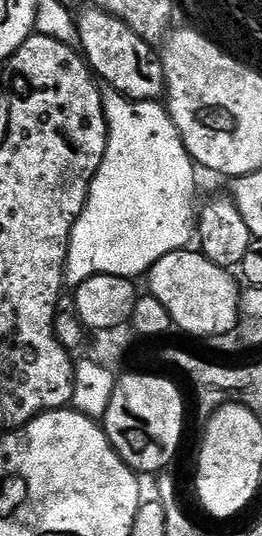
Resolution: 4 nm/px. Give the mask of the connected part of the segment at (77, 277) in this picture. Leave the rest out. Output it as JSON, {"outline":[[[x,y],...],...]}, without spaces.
{"outline":[[[105,88],[102,93],[104,99],[104,118],[108,124],[108,142],[106,151],[102,155],[102,163],[96,174],[92,176],[92,185],[88,189],[88,198],[84,204],[82,215],[74,223],[72,234],[68,240],[68,258],[64,264],[65,286],[75,287],[82,284],[86,279],[94,275],[118,275],[129,279],[147,274],[162,255],[170,255],[179,249],[189,248],[194,241],[194,226],[198,220],[198,200],[196,201],[196,173],[198,166],[188,153],[188,149],[182,143],[182,135],[170,119],[167,108],[159,100],[154,101],[131,101],[130,98],[122,96],[114,89]]]}

